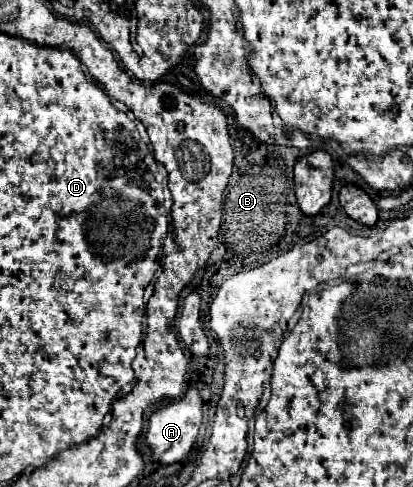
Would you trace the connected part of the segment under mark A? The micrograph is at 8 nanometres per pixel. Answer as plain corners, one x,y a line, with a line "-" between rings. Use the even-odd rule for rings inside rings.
191,387
183,399
177,399
173,403
169,403
167,407
155,411
151,417
149,417
149,423
147,423
147,433
145,433
145,443
147,447
151,449
153,457
157,463
161,465
173,465
173,463
179,463
183,461
193,443
195,443
195,437
199,433
199,425
201,425
201,409
199,409
199,391
195,387

